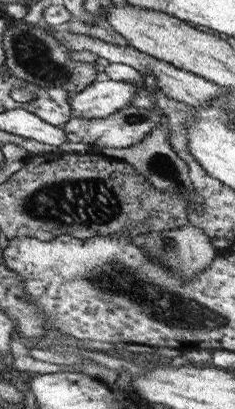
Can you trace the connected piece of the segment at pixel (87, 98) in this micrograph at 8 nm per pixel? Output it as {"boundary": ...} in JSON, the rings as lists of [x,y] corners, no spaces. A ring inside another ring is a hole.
{"boundary":[[[94,81],[68,100],[71,117],[100,119],[130,105],[137,86],[122,81]]]}

